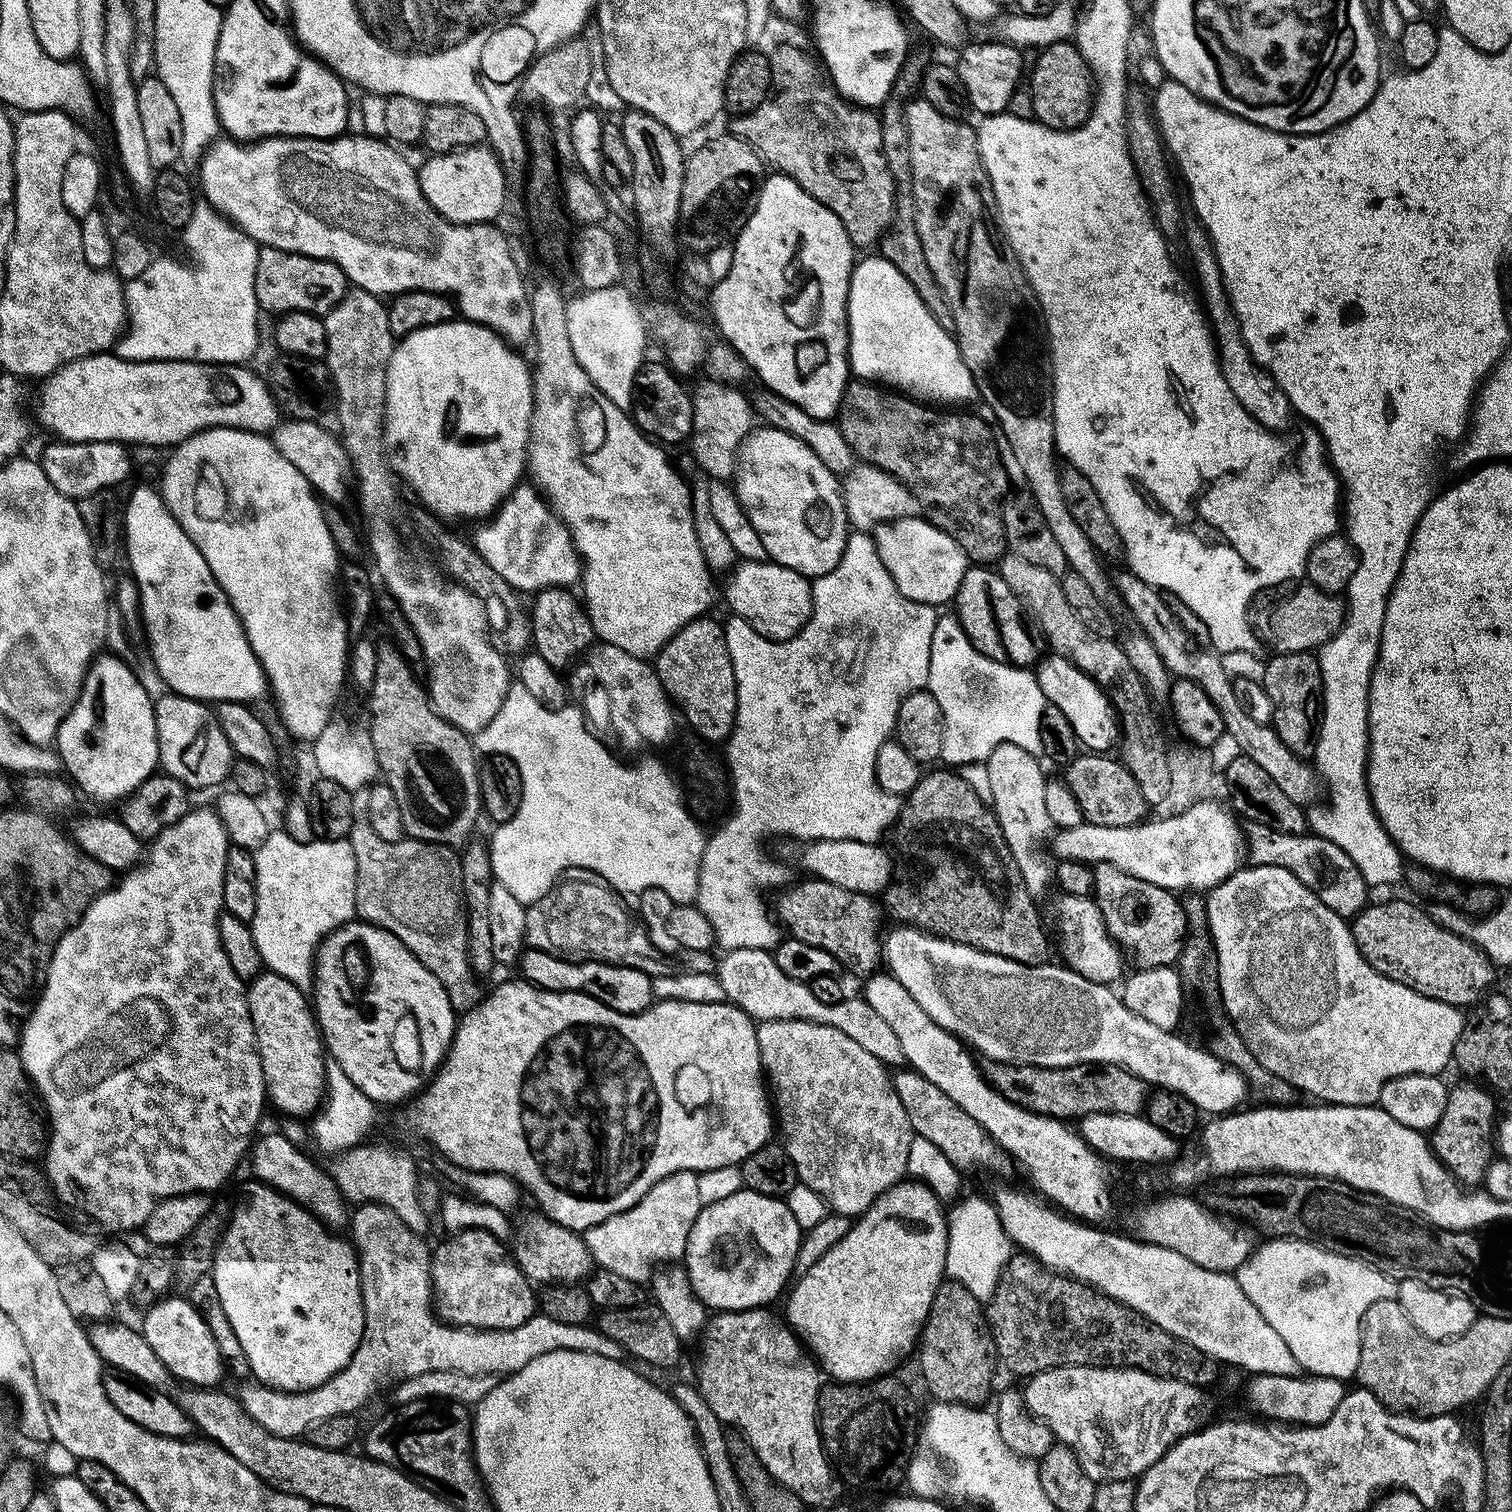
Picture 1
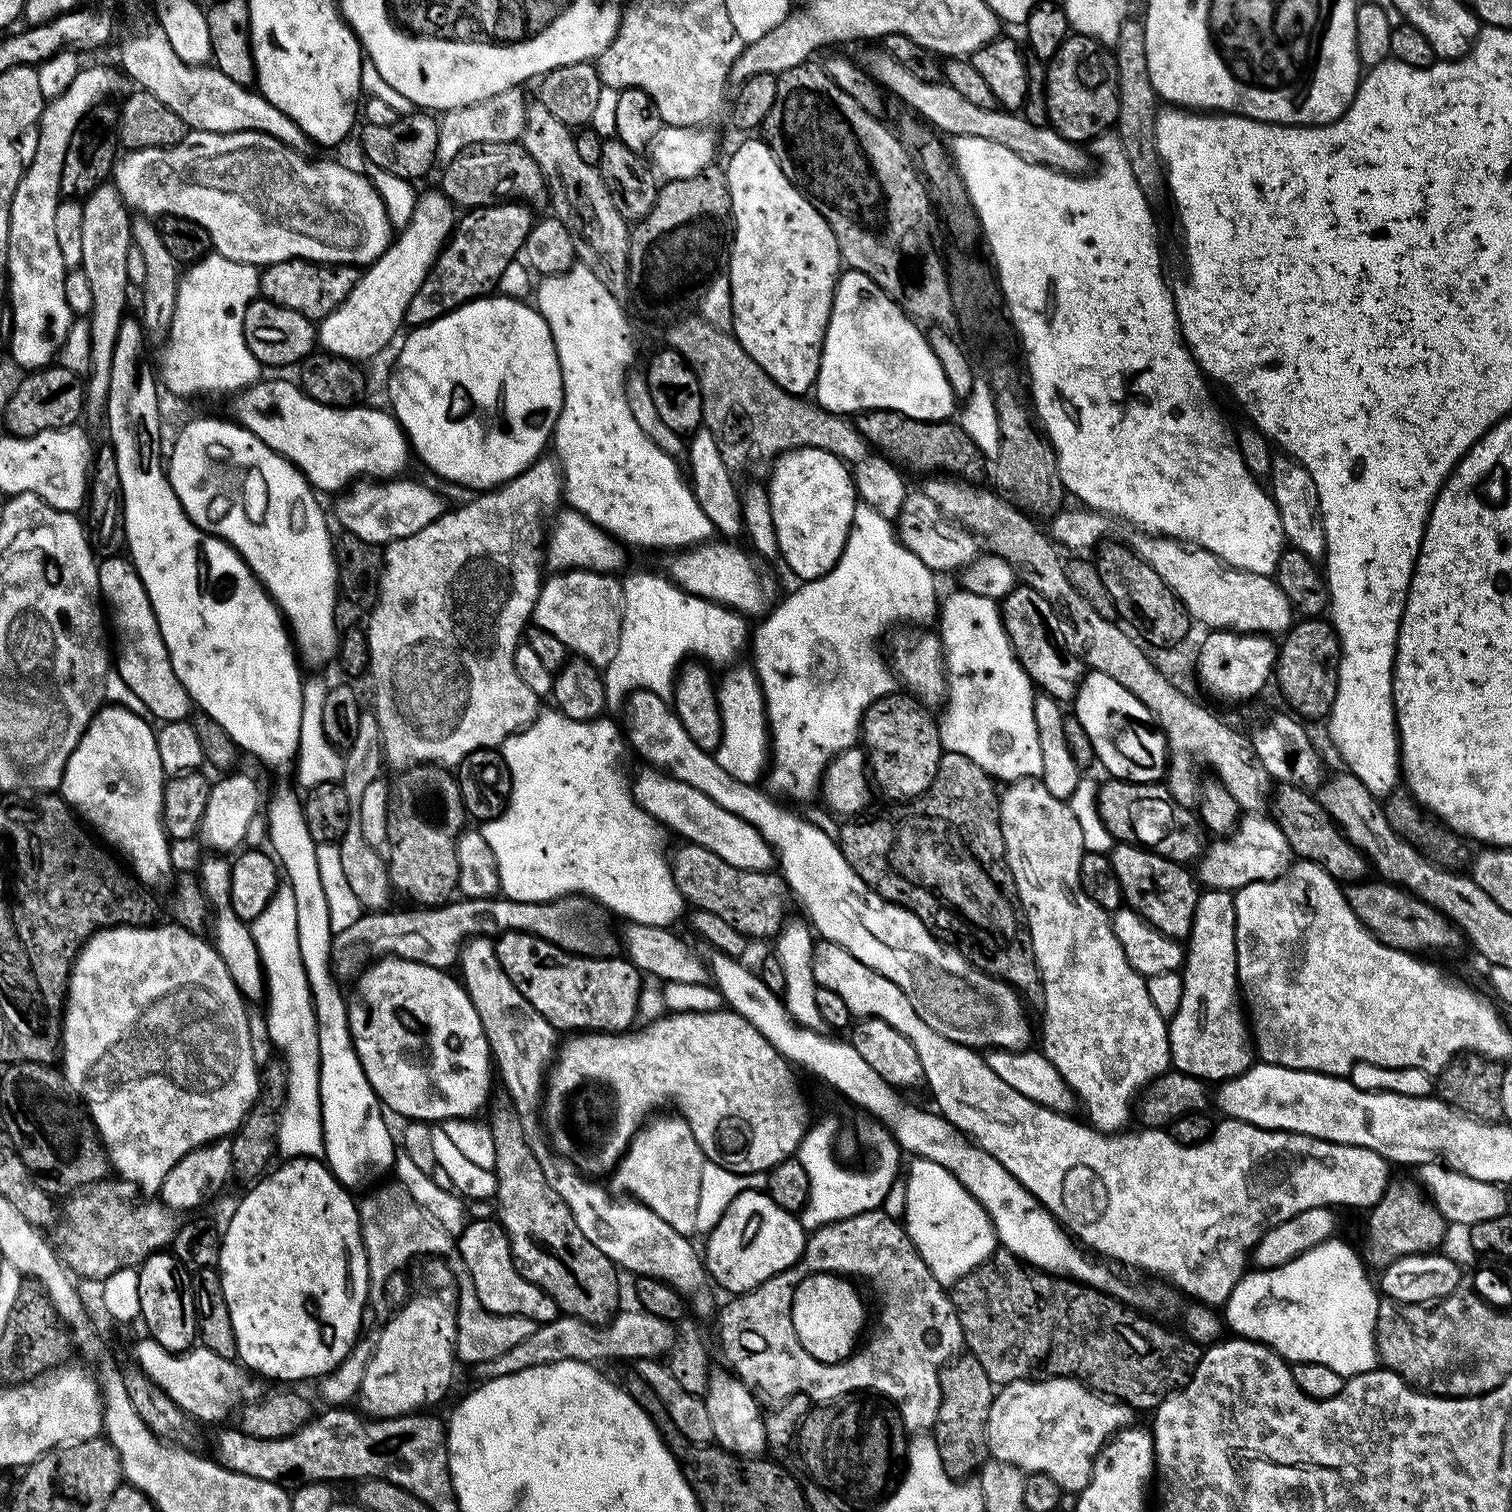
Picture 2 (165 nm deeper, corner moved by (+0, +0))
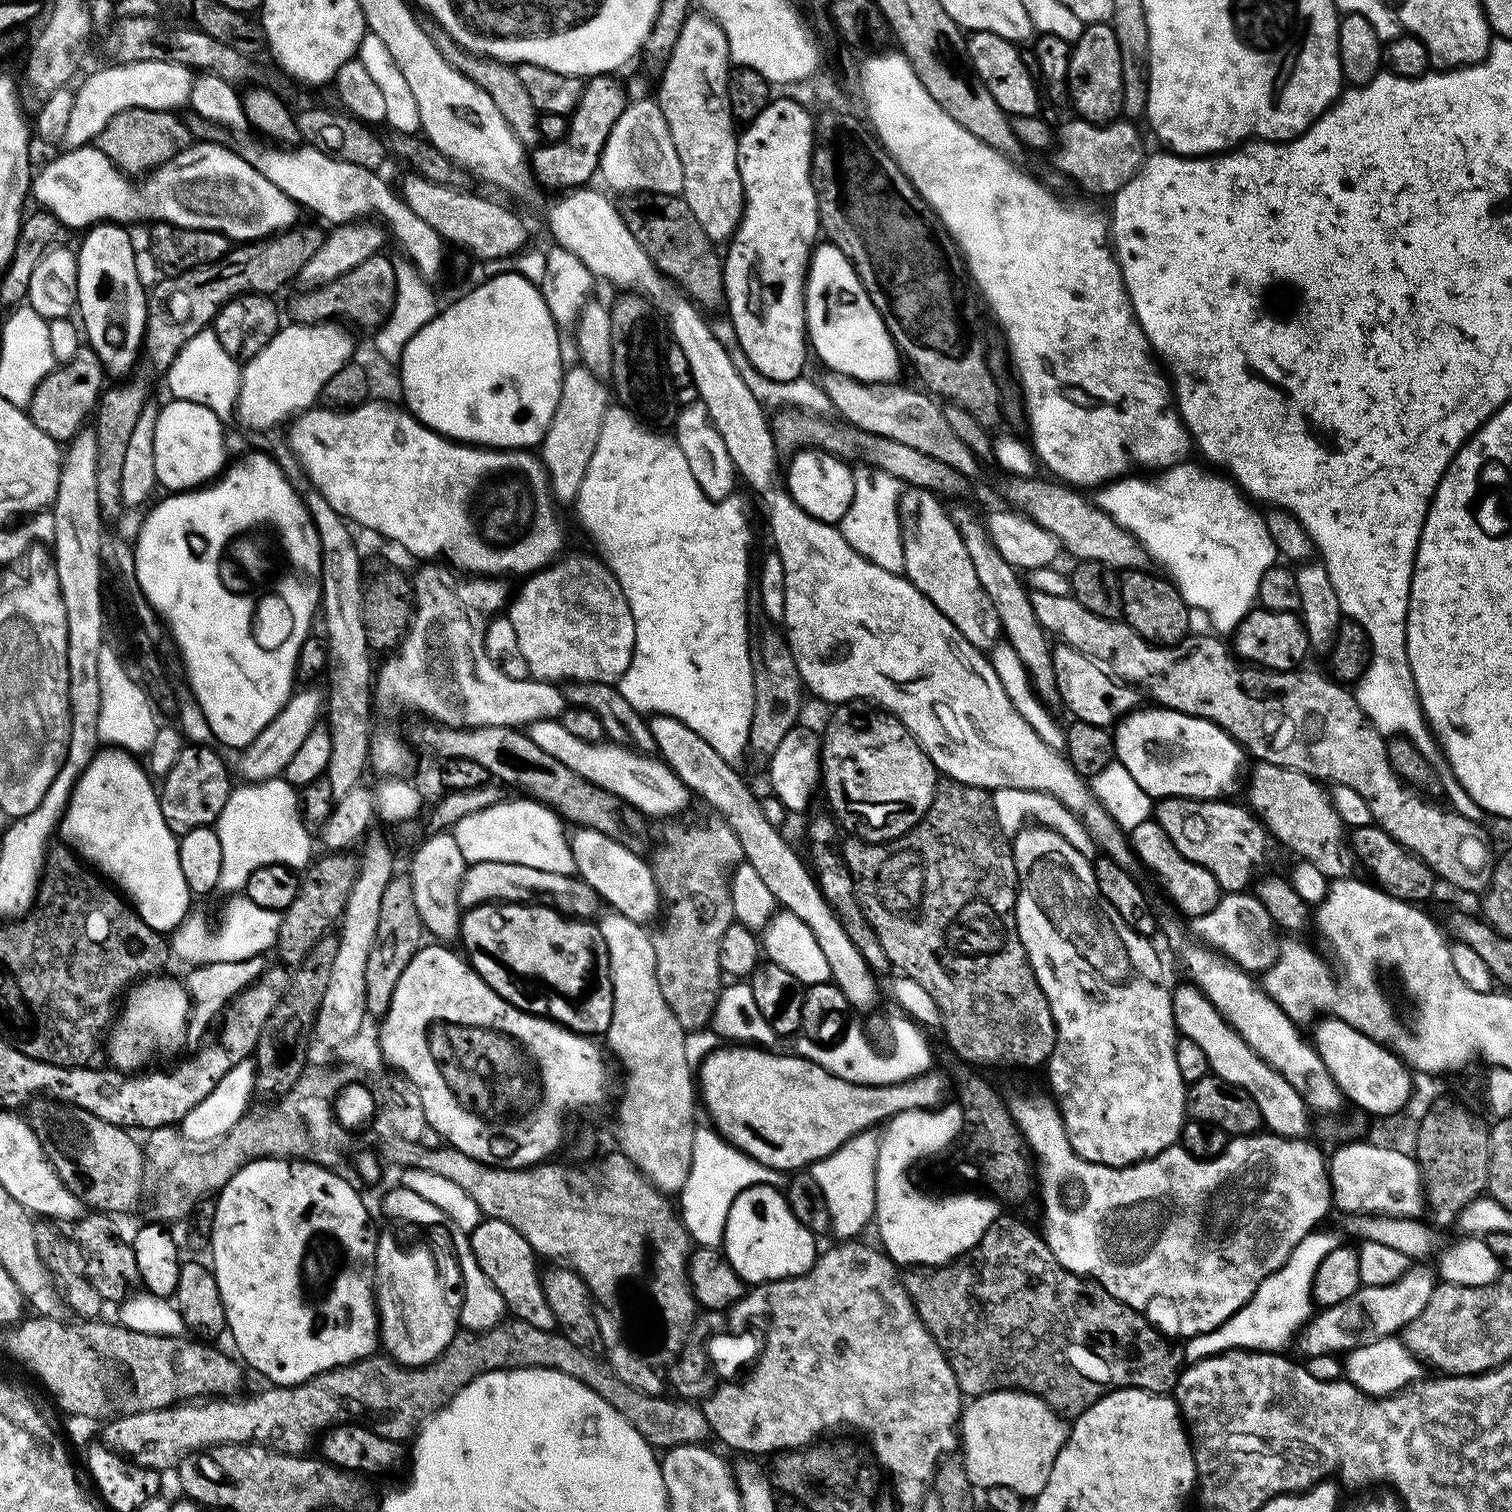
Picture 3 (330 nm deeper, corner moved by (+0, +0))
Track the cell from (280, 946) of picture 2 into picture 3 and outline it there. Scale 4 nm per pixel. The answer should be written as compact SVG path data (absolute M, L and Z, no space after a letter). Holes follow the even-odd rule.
M234 896L228 902L222 930L214 936L204 919L196 914L189 915L171 935L170 948L173 955L188 963L188 966L222 961L245 963L253 954L262 954L268 949L271 951L277 945L279 928L283 922L283 917L279 913L258 906L247 896Z

